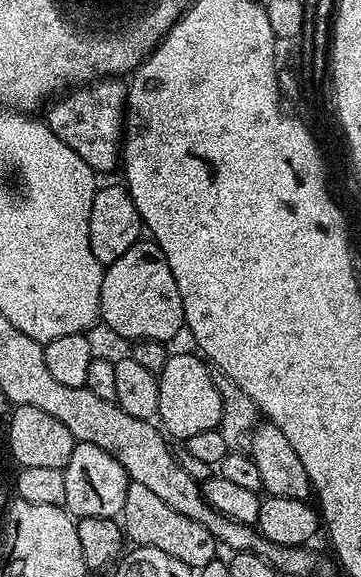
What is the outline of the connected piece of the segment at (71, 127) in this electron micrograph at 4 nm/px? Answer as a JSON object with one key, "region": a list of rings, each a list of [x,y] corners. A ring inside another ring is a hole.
{"region":[[[104,77],[99,81],[89,82],[79,89],[61,94],[47,108],[48,128],[58,137],[62,137],[62,141],[66,141],[66,145],[70,145],[70,149],[74,149],[74,153],[78,153],[78,157],[82,157],[82,161],[86,161],[92,171],[103,173],[112,171],[115,167],[117,170],[122,159],[127,97],[127,86],[119,78]]]}

